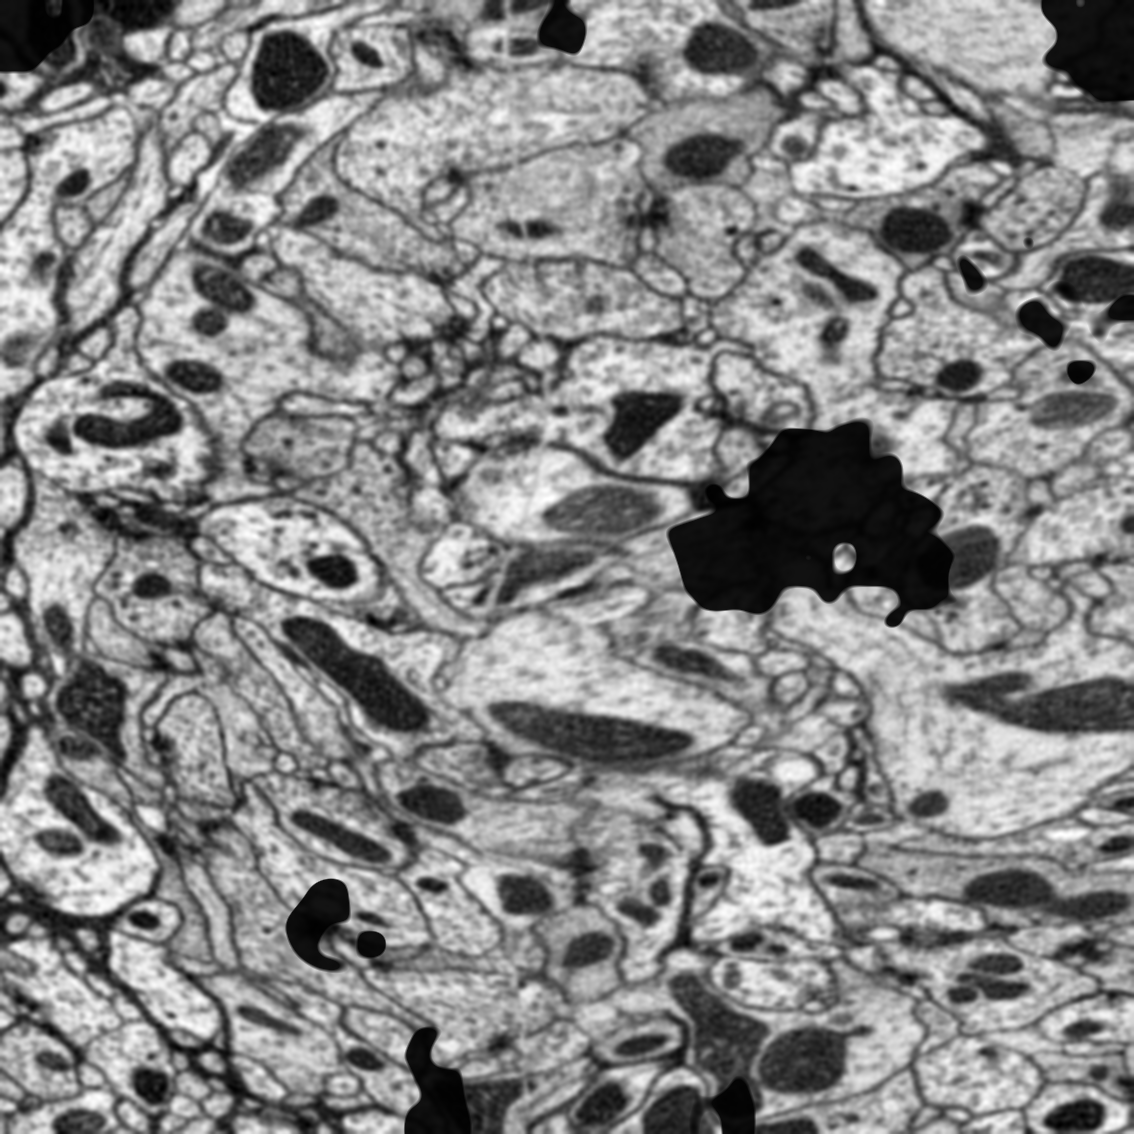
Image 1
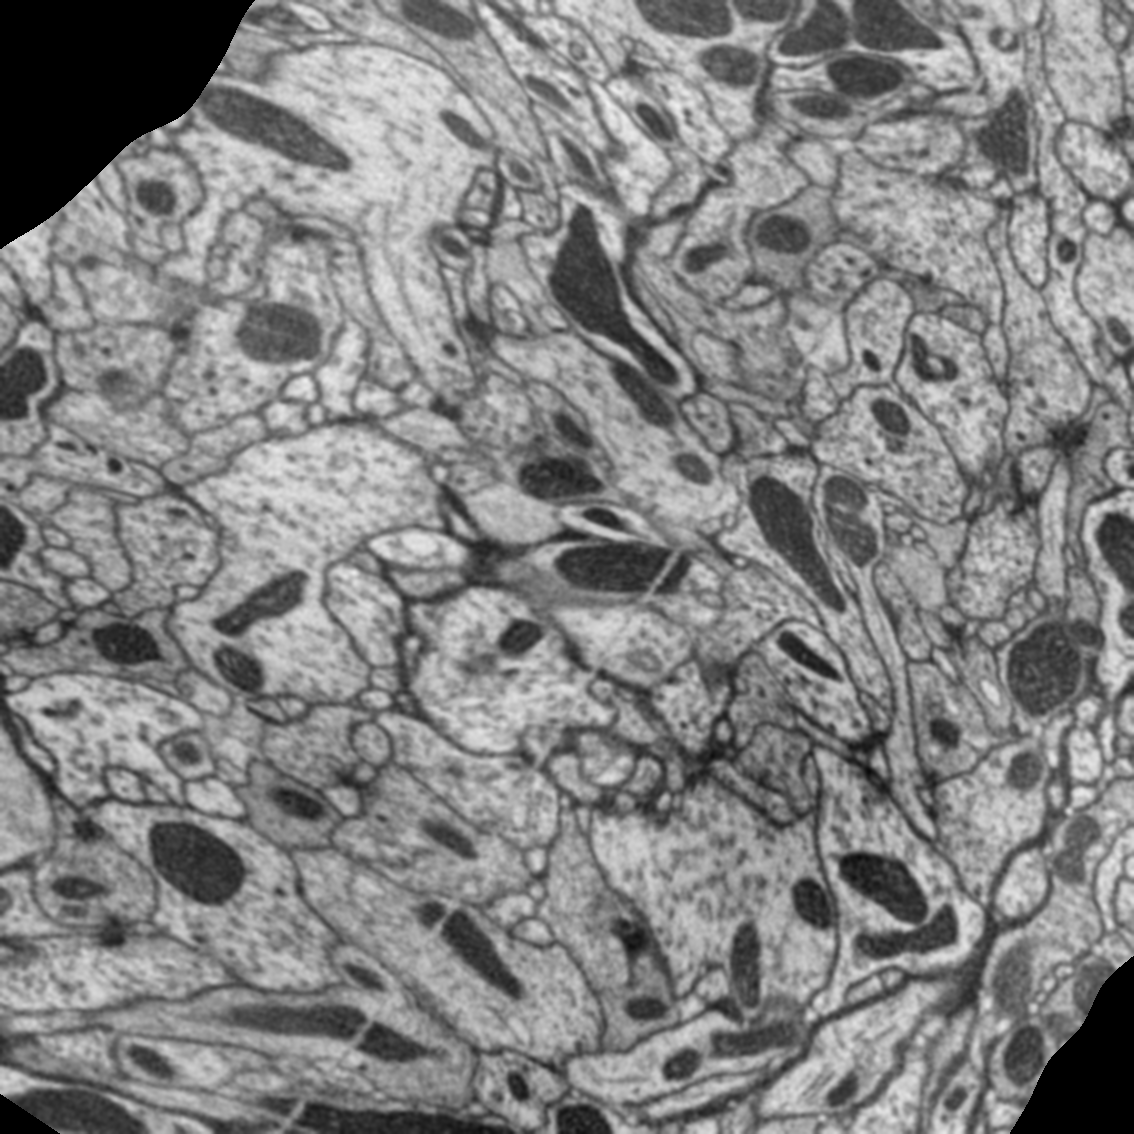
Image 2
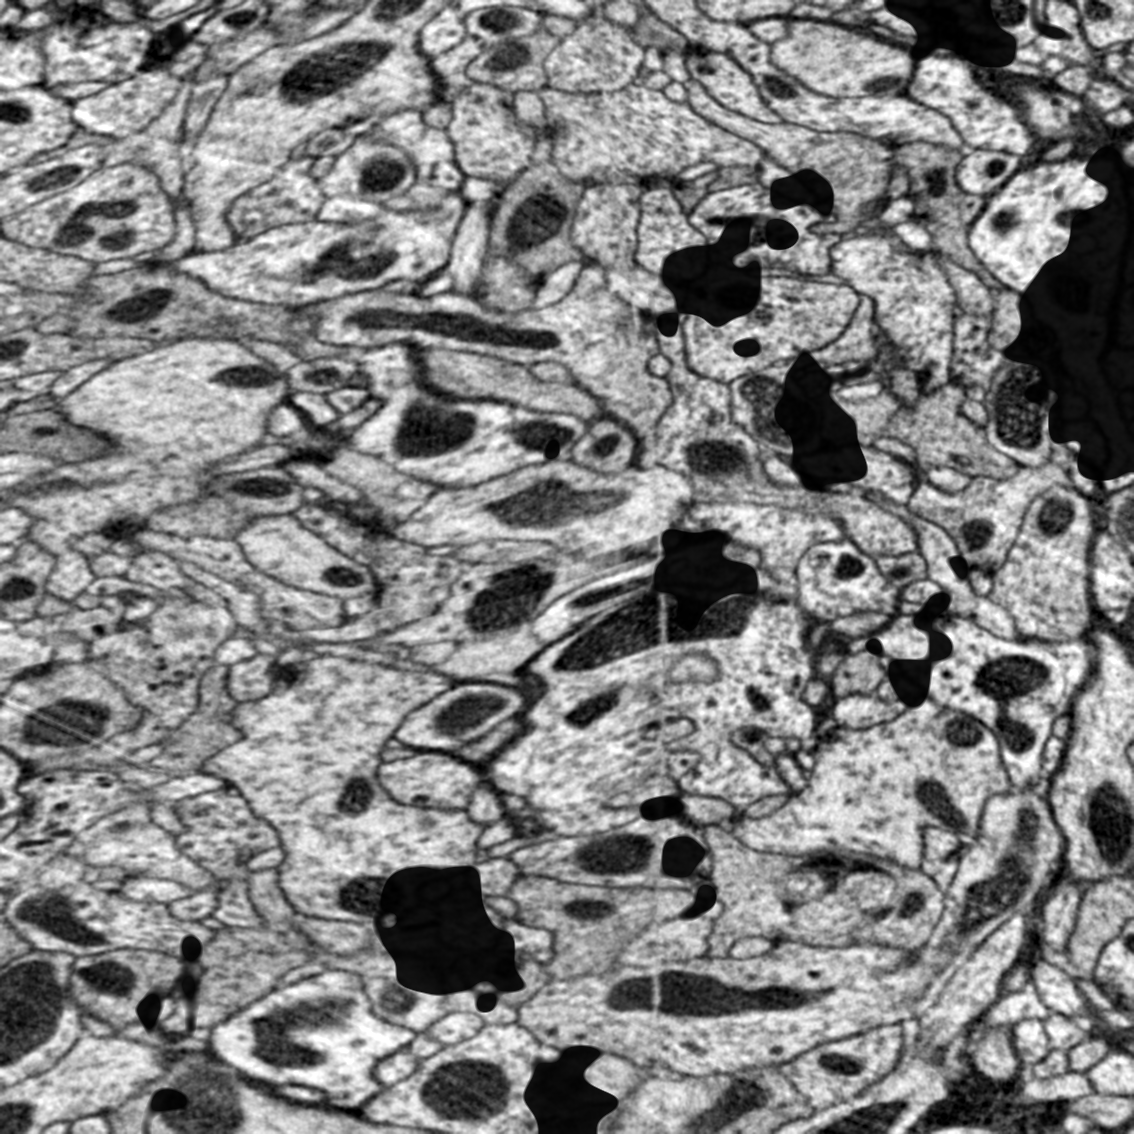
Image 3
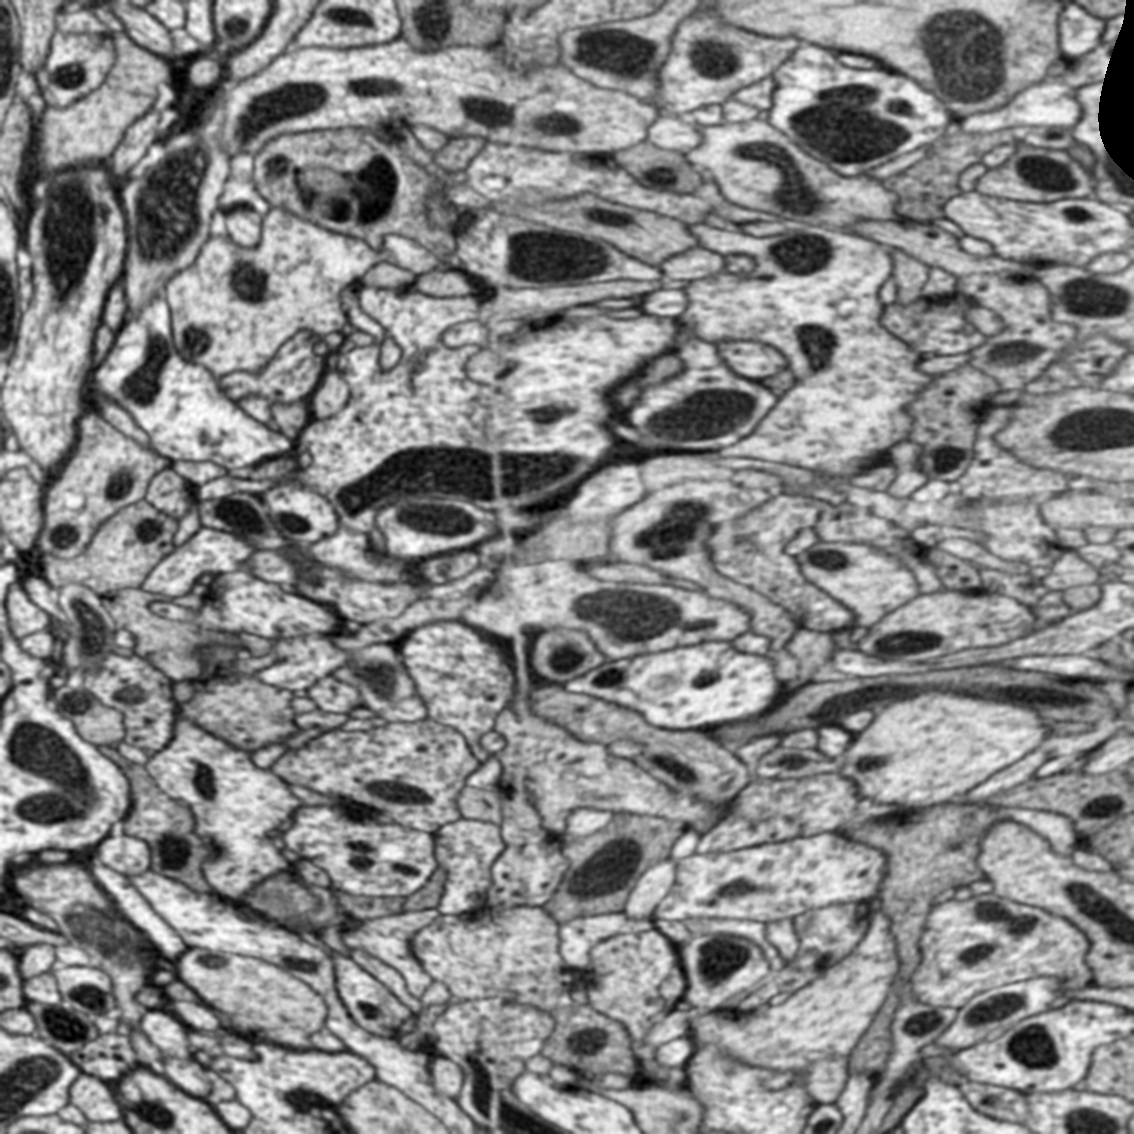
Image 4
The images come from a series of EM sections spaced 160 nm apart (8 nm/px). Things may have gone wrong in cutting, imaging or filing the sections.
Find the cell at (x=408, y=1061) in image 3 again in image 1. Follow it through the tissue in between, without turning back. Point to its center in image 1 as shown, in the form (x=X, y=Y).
(x=844, y=98)

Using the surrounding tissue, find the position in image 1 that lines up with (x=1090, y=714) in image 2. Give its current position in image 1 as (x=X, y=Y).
(x=25, y=681)

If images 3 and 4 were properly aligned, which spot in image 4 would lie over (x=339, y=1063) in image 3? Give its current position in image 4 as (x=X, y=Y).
(x=837, y=89)

